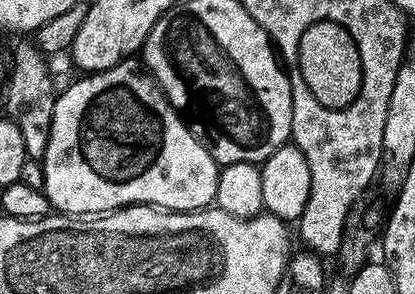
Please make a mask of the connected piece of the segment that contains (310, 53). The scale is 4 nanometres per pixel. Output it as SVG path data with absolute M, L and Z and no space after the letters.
M306 26L302 32L302 48L298 56L284 61L289 67L290 80L303 80L304 90L313 93L316 102L326 106L344 106L357 94L358 64L352 46L336 26Z

